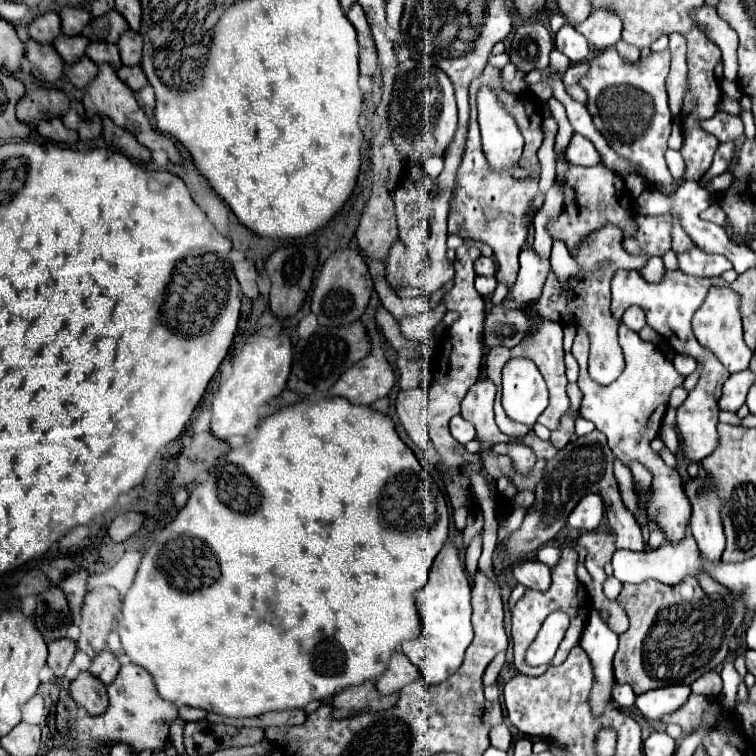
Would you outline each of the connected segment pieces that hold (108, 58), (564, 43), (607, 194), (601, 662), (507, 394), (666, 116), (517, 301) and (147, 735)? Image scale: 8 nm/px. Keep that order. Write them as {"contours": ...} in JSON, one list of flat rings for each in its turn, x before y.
{"contours":[[[92,41,86,49,86,55,96,63,110,63,114,65,114,69,118,69,120,65,120,55,118,55,118,47,114,43,106,43,106,41]],[[564,23,562,29,554,35,554,45,556,45,556,49,562,51,572,63,586,61,588,55,590,55,588,41,586,41,570,23]],[[568,165,568,171,556,179,560,189,564,191,564,213,550,223,550,235,554,239,562,239,566,247,572,251,578,247,582,237,586,233,598,229,598,225,604,225,606,221,614,225,622,225,624,237,634,233,634,213,630,213,630,205,634,199,630,197,630,191,626,189,622,177,604,165,596,167,576,167]],[[595,609,590,613,580,645,590,655,590,661,594,665,596,683,590,693,590,699,592,699,592,711,598,715,602,713,606,701,610,701,610,689,614,683,612,657,618,649,618,637,608,629,608,625,602,621,600,613]],[[510,359,502,371,502,403,506,415,514,421,533,426,548,407,548,389,542,373,532,361]],[[610,47,592,57,588,63,590,69,580,79,580,85,588,93,586,109,592,115,594,125,618,155,624,155,644,169,644,179,648,185,658,189,668,187,672,177,664,161,664,151,668,149,666,141,672,131,672,113,666,91,670,51,666,49,662,53,652,53,650,57,630,65,618,55,616,47]],[[532,247,520,253,520,271,508,297,502,301,504,309,520,309,534,301,542,291,544,279,550,271,550,261,542,259]],[[128,663,122,665,118,677,108,685,110,707,100,717,84,717,70,723,70,735,84,745,100,747,102,743,130,743,134,751,150,749,152,753,160,753,169,738,170,723,178,717,178,709,174,703,158,697,154,681,146,669]]]}

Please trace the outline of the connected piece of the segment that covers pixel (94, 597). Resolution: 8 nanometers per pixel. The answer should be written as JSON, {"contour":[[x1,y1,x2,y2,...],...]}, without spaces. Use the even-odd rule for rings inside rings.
{"contour":[[96,587,86,593,82,619,80,619,80,639,78,649,90,659,106,647,106,637,114,627,114,615,120,605,120,593,114,587]]}

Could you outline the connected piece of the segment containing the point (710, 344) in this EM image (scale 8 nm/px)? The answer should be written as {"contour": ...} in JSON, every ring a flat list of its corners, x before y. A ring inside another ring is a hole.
{"contour":[[712,287,712,291,708,293,706,301,702,303,702,307,696,311,694,319,692,319,692,331,696,335,696,339,702,343,702,347,710,349,716,359,730,371,730,373,738,373,744,371,752,359,752,351,750,347,744,343,742,337,742,321,740,321,740,311,736,307,728,307,730,303,740,303,740,295,734,291,716,291,718,287]]}

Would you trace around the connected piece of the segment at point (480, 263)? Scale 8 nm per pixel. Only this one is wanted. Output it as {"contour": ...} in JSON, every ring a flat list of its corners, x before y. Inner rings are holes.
{"contour":[[478,257,474,269,478,275,496,275,496,263,492,257]]}

